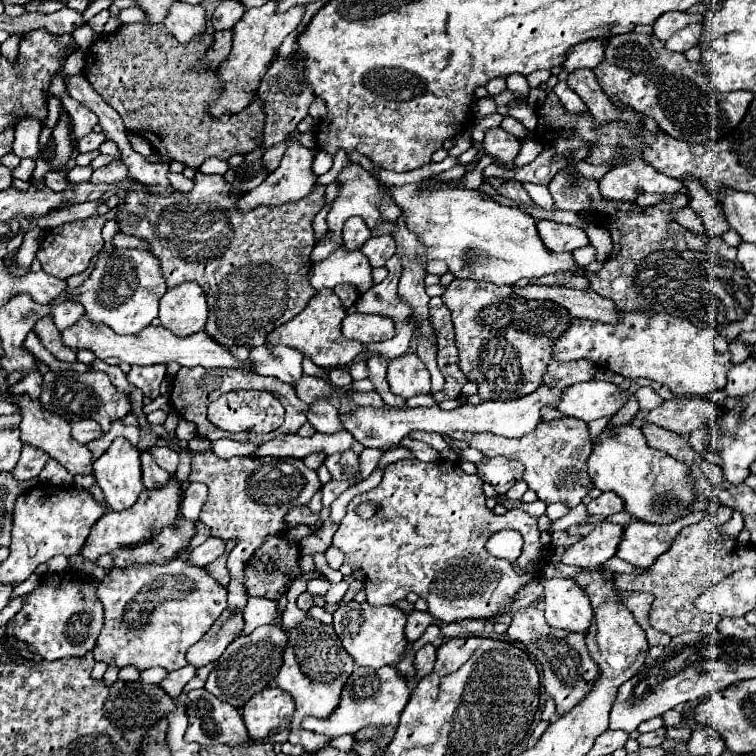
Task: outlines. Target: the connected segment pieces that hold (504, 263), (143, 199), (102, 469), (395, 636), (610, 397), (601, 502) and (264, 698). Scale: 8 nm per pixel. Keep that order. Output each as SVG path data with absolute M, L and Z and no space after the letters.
M430 182L392 186L396 204L406 212L406 226L414 232L424 248L428 260L444 260L448 272L456 278L488 280L492 284L516 284L522 278L536 280L554 272L584 274L584 268L576 264L572 252L548 252L536 232L536 220L516 206L500 206L492 198L482 198L476 190L462 190L444 184L432 184L434 190L426 190Z
M200 170L194 174L196 186L190 192L174 192L172 196L148 196L146 188L130 192L124 202L124 210L118 218L118 228L124 234L146 238L152 246L152 252L160 260L162 276L168 288L182 282L196 282L206 294L208 300L208 324L206 332L224 346L262 346L266 334L276 326L292 320L302 312L308 300L316 294L310 286L310 254L316 244L312 232L312 220L318 210L324 206L324 184L304 196L304 200L288 202L280 206L258 206L246 214L236 212L236 200L230 198L232 186L222 176L206 176Z
M116 438L108 452L94 462L94 478L110 510L134 506L144 490L138 448L124 438Z
M350 600L334 612L334 630L340 636L342 646L354 658L358 666L382 668L388 664L398 664L406 652L408 640L404 636L404 624L408 616L396 606L370 606L368 602Z
M590 380L568 388L568 392L560 398L558 410L566 416L592 422L596 418L614 416L628 402L628 398L630 392L612 382Z
M602 492L596 500L590 500L586 508L590 516L610 516L622 512L624 502L614 492Z
M268 686L244 704L242 718L252 740L264 740L288 728L294 710L296 704L292 704L292 696L278 686Z

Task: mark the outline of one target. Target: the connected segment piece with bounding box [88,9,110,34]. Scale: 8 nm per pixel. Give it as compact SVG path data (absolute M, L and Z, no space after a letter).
M109 9L102 10L97 15L95 15L89 22L90 26L92 26L92 29L96 34L102 34L104 25L108 21L110 17L110 11Z

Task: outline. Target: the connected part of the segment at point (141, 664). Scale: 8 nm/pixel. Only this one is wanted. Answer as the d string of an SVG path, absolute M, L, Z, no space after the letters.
M176 558L168 560L168 564L108 570L98 586L98 598L104 604L104 628L98 636L94 658L116 664L118 668L128 664L138 670L162 666L172 672L188 664L186 650L196 644L222 614L228 590L216 584L204 568Z

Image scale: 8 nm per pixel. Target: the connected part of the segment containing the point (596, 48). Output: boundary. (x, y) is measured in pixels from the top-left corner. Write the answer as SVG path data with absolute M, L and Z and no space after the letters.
M596 38L596 40L586 40L576 44L568 52L568 58L564 62L564 70L572 72L576 68L596 68L600 60L604 58L604 44L608 44L608 38Z

